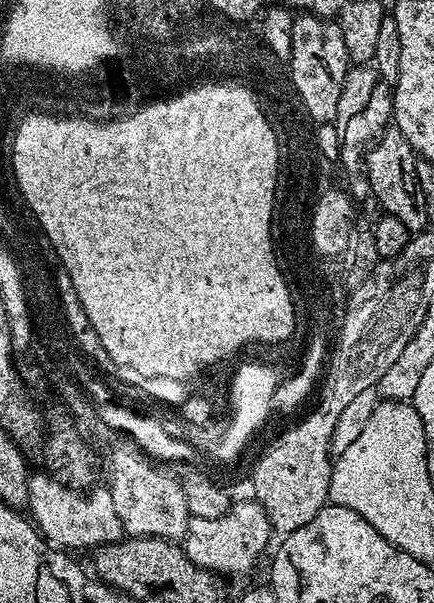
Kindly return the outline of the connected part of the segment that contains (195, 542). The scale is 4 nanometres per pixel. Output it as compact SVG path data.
M256 501L250 503L234 502L223 517L190 518L183 546L187 557L207 571L222 577L245 575L257 563L257 558L269 543L271 528L265 508Z

